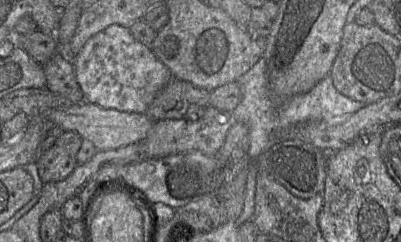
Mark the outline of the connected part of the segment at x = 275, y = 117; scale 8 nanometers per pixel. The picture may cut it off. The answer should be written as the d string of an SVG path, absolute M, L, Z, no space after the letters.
M263 56L237 81L241 90L241 100L232 111L234 122L245 124L249 129L248 156L250 169L244 192L244 205L240 216L235 220L237 226L252 220L255 208L255 188L258 171L255 160L276 141L275 133L295 124L308 121L323 121L337 125L347 121L352 114L365 104L352 100L336 90L329 76L318 82L310 91L294 96L283 105L276 104L267 86L266 64Z

